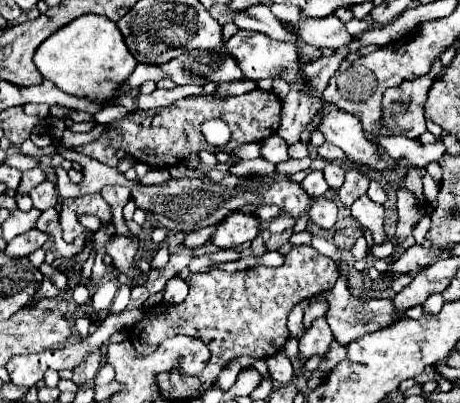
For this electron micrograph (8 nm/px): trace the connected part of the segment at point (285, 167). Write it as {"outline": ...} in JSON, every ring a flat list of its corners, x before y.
{"outline":[[309,156,301,160,289,159,285,162,281,162,277,164,276,171,293,175,299,171,308,169,311,163,312,163,312,159]]}

